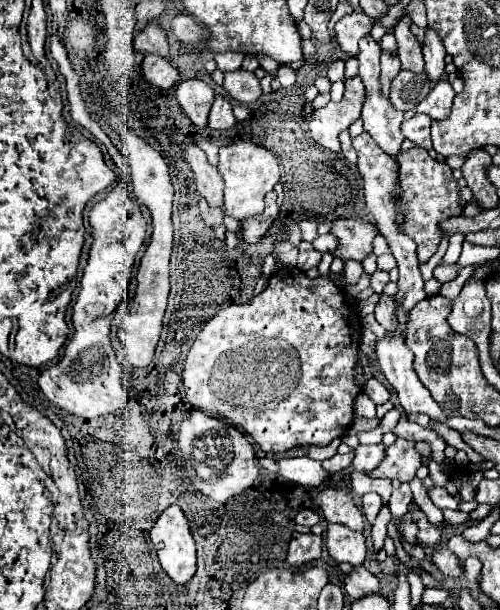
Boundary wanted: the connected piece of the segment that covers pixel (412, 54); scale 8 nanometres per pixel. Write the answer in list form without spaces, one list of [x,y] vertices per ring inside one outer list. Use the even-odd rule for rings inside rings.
[[[402,19],[400,25],[394,29],[396,41],[398,41],[398,57],[402,61],[402,69],[422,73],[424,71],[424,59],[422,59],[422,45],[420,41],[410,33],[408,29],[410,19]]]

